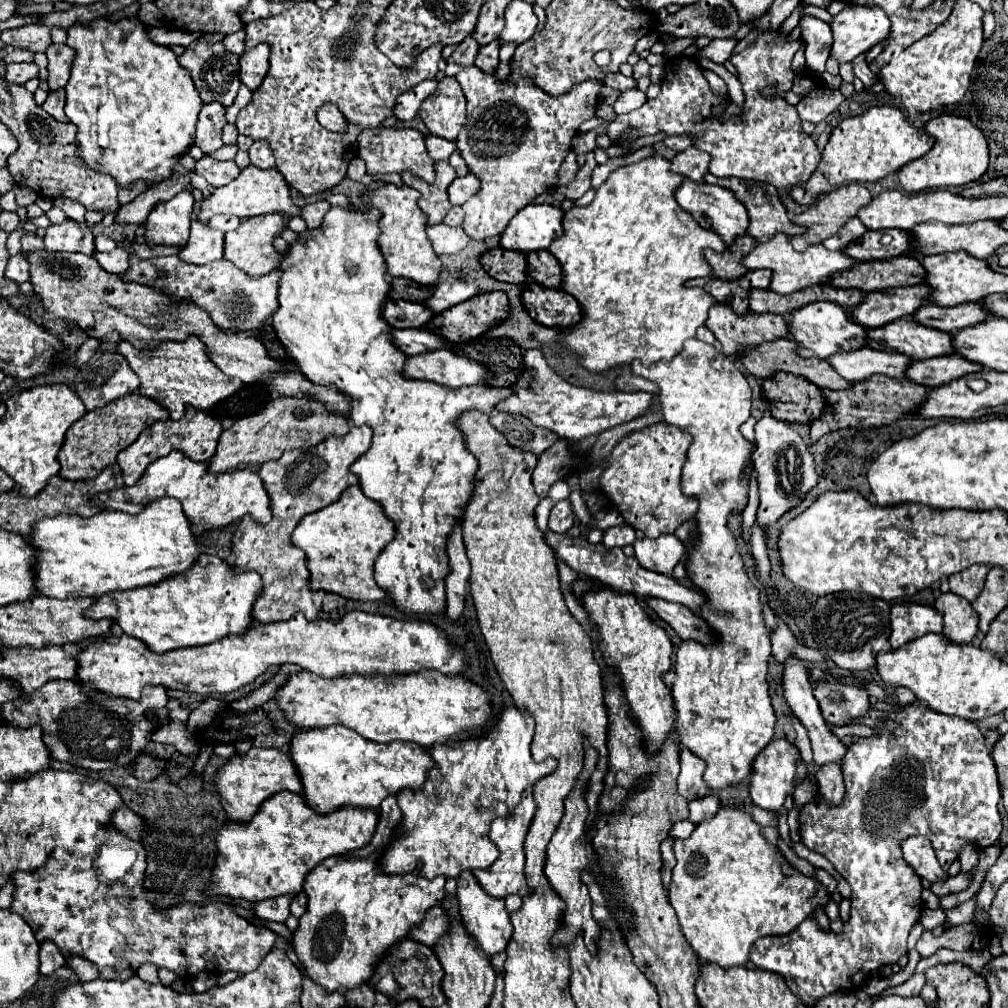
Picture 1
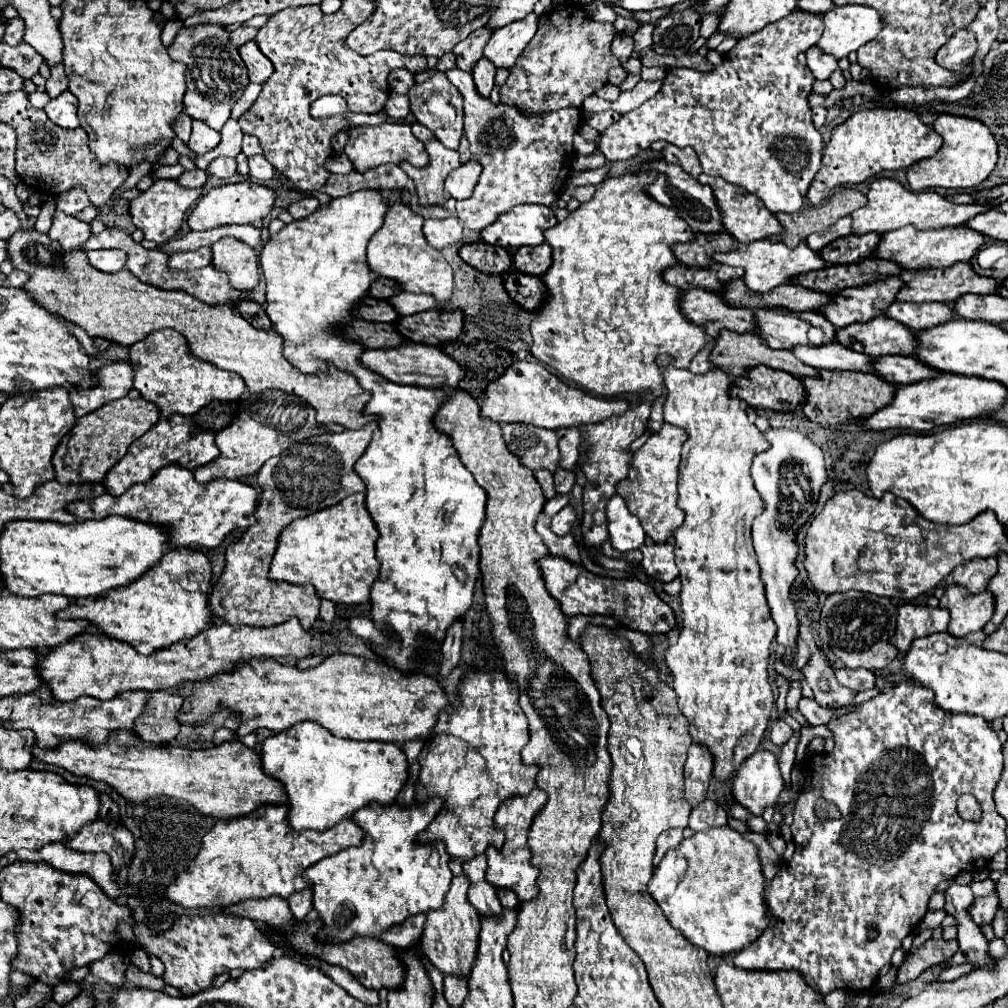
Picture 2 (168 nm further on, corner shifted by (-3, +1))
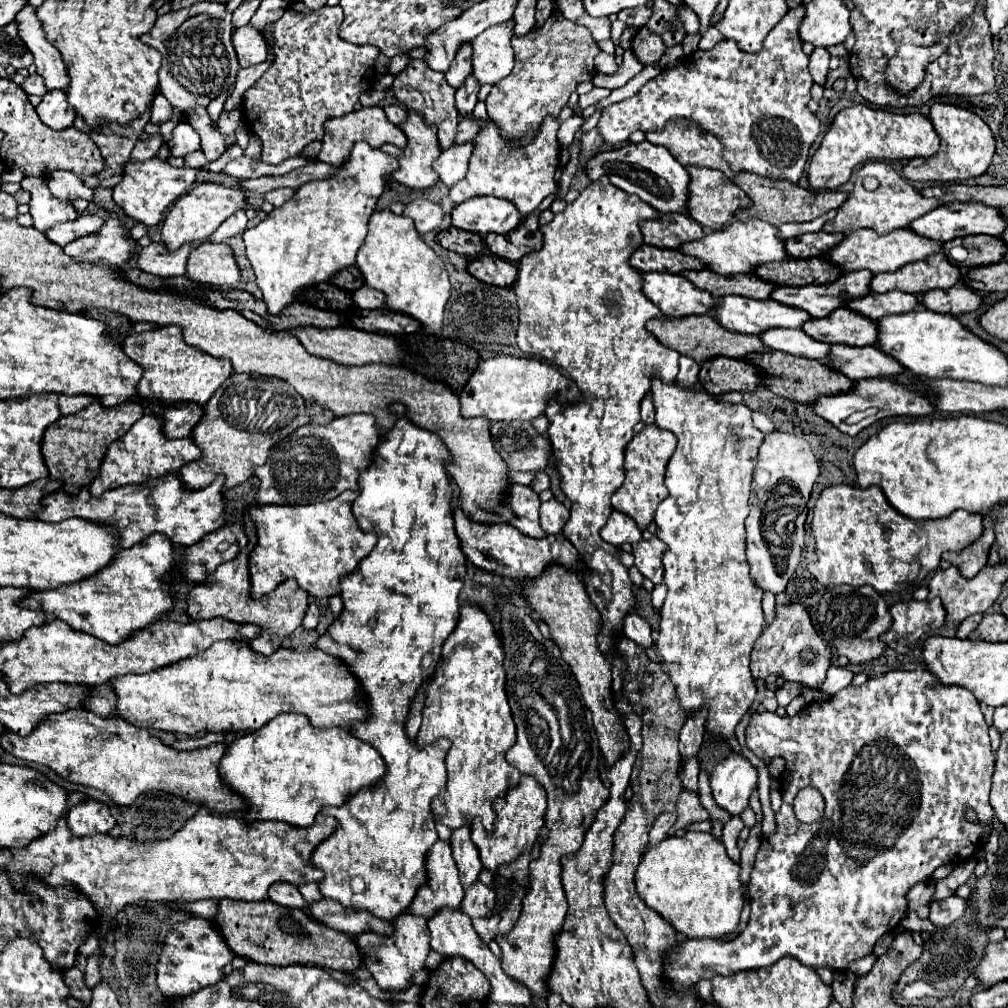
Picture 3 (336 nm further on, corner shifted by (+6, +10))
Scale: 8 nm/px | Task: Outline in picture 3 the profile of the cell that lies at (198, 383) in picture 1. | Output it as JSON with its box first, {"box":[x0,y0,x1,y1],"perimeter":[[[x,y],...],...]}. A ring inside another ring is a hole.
{"box":[122,326,232,406],"perimeter":[[[162,326],[158,330],[142,334],[128,334],[122,342],[122,350],[130,360],[144,368],[144,376],[138,384],[138,394],[160,404],[186,400],[204,406],[210,396],[220,388],[220,384],[224,384],[232,374],[230,360],[212,358],[210,354],[188,346],[182,338],[182,328],[176,326]]]}

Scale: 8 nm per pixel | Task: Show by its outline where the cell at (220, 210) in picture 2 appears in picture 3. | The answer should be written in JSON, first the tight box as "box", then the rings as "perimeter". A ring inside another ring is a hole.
{"box":[162,184,244,252],"perimeter":[[[200,184],[192,192],[180,196],[162,224],[162,244],[174,252],[182,244],[202,244],[208,236],[236,210],[244,208],[244,192],[240,188],[226,188],[218,184]]]}

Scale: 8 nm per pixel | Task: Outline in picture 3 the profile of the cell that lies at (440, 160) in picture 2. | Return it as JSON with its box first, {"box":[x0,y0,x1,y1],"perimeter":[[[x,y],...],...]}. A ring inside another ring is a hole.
{"box":[380,110,442,190],"perimeter":[[[408,110],[408,118],[406,122],[400,124],[400,128],[404,130],[406,138],[408,138],[408,144],[406,148],[398,148],[398,146],[392,146],[392,144],[386,144],[382,146],[380,150],[394,156],[398,162],[400,162],[400,170],[392,174],[392,178],[402,184],[402,186],[408,186],[408,188],[416,188],[416,190],[422,190],[422,188],[432,188],[436,182],[438,182],[438,174],[434,172],[432,168],[432,162],[436,160],[436,156],[442,152],[440,146],[438,146],[438,138],[436,138],[436,128],[434,126],[428,126],[422,118],[420,112],[414,112],[414,110]]]}

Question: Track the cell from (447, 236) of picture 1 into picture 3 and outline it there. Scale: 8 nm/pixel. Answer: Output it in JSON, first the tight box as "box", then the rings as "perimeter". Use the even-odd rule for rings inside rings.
{"box":[402,198,444,234],"perimeter":[[[416,198],[410,204],[406,204],[402,214],[414,220],[418,234],[426,234],[426,232],[438,228],[444,218],[442,208],[430,200],[424,200],[424,198]]]}

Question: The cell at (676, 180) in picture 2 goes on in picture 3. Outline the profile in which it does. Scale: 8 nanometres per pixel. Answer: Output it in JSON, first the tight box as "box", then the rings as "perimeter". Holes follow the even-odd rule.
{"box":[586,140,690,214],"perimeter":[[[644,140],[640,144],[624,144],[614,150],[598,152],[586,162],[586,176],[592,182],[596,182],[600,176],[608,176],[616,188],[628,194],[636,194],[642,202],[650,204],[662,214],[686,212],[690,176],[686,168],[678,164],[676,158],[664,146],[654,146]]]}

